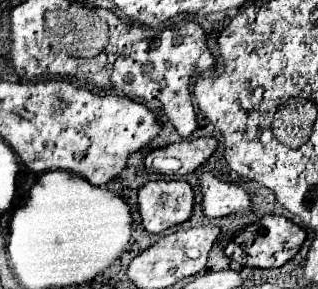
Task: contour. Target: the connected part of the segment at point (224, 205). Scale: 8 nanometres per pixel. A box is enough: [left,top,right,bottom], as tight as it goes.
[201,173,251,217]

